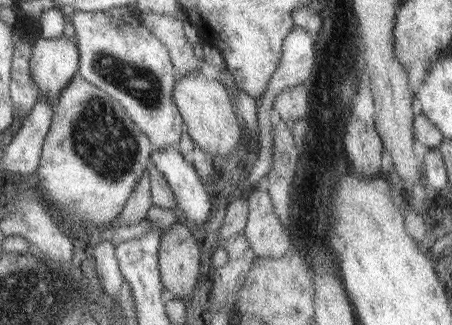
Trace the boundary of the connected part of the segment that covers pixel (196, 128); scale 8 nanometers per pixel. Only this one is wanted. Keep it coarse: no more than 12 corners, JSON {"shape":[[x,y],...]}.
{"shape":[[177,77],[173,103],[208,154],[242,143],[240,119],[220,80]]}

